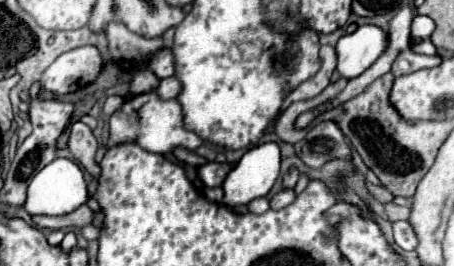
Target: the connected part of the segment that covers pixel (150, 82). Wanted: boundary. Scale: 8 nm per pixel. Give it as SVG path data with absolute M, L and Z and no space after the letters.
M143 70L131 80L131 94L147 94L153 92L157 86L159 86L159 78L151 70Z

